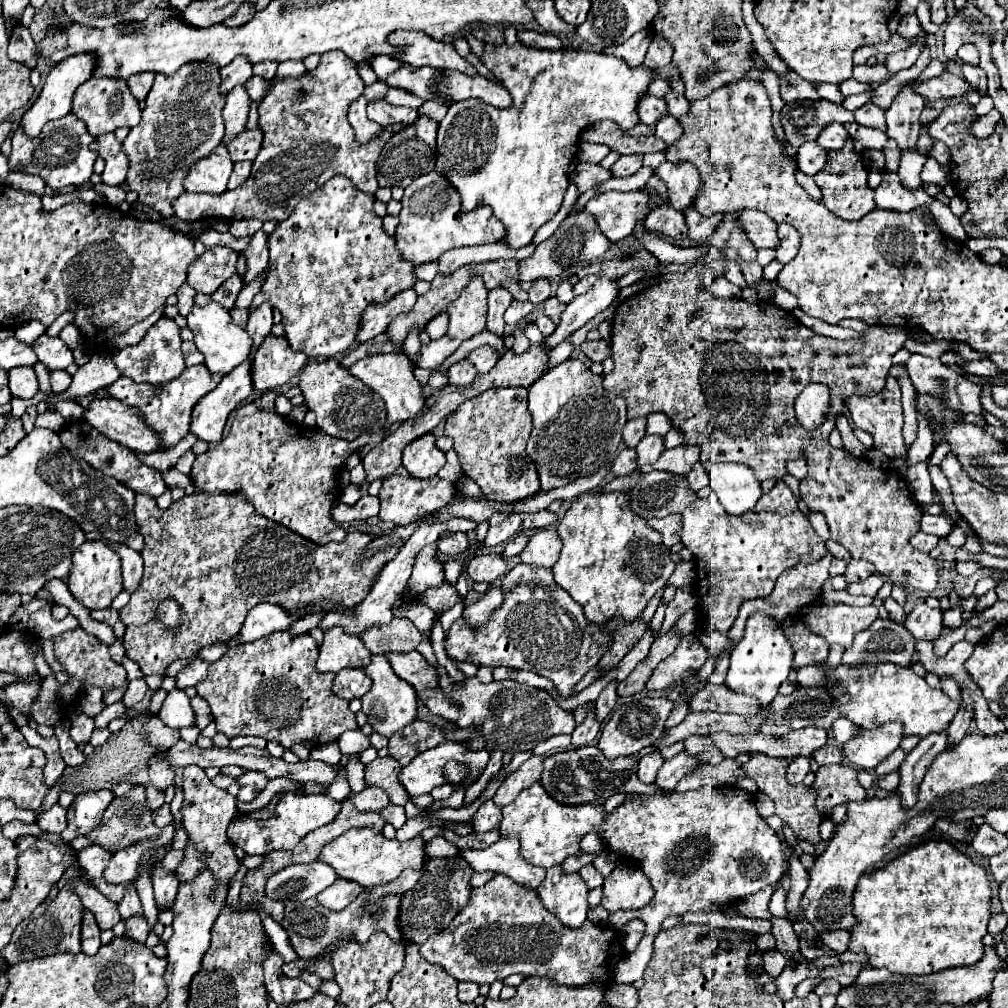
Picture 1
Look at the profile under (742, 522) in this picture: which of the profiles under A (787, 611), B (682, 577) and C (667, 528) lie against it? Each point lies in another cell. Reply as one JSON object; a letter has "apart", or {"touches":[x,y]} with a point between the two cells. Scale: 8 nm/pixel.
{"A":{"touches":[773,588]},"B":{"touches":[695,572]},"C":{"touches":[681,528]}}

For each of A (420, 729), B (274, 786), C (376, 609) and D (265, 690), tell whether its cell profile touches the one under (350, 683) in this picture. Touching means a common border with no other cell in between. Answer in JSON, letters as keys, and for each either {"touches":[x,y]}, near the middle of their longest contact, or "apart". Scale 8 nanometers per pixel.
{"A":"apart","B":"apart","C":"apart","D":{"touches":[336,693]}}

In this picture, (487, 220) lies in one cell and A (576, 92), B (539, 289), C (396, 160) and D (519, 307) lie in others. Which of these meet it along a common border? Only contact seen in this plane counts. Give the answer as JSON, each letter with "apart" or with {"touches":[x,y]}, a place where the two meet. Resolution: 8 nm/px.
{"A":{"touches":[476,207]},"B":"apart","C":{"touches":[419,176]},"D":"apart"}

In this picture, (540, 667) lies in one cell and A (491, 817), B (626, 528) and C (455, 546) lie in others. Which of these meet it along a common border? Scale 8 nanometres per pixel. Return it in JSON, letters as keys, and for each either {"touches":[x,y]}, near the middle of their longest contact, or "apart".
{"A":"apart","B":{"touches":[579,605]},"C":"apart"}

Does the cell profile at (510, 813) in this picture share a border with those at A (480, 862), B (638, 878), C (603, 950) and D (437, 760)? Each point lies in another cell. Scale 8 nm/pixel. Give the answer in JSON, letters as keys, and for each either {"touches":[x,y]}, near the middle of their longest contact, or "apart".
{"A":{"touches":[520,851]},"B":{"touches":[648,880]},"C":{"touches":[615,966]},"D":"apart"}

